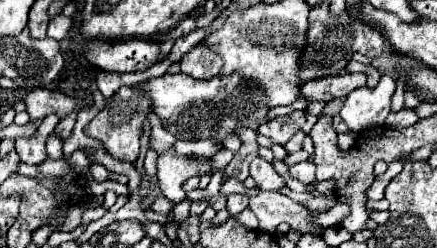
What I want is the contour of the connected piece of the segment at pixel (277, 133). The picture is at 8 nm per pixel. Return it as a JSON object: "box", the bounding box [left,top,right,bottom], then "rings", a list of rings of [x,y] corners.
{"box":[262,111,306,145],"rings":[[[292,111],[284,117],[274,117],[272,121],[262,125],[262,135],[270,137],[274,143],[284,145],[296,131],[302,129],[306,123],[306,111]]]}

